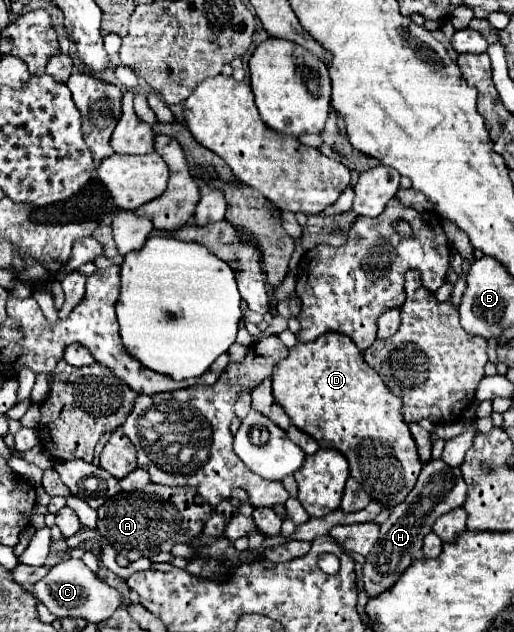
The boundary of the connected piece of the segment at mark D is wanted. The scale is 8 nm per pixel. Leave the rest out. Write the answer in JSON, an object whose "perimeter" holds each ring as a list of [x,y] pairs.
{"perimeter":[[[328,332],[314,342],[296,344],[288,358],[276,364],[272,374],[272,388],[276,402],[284,408],[296,428],[316,438],[320,448],[334,448],[344,454],[350,464],[350,476],[358,480],[358,484],[370,494],[372,500],[380,502],[388,510],[398,506],[398,502],[404,502],[406,494],[418,480],[422,462],[418,458],[408,424],[402,418],[402,400],[384,386],[378,372],[364,362],[362,352],[350,338],[338,332]]]}

